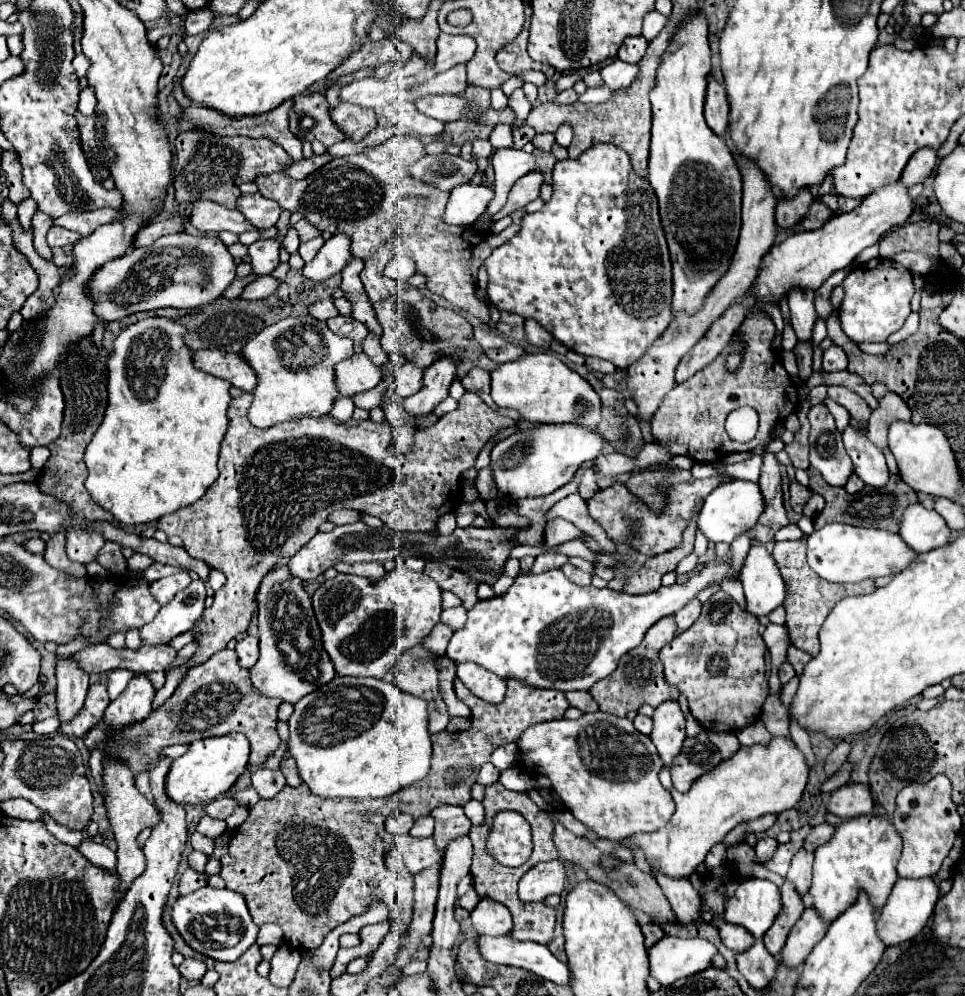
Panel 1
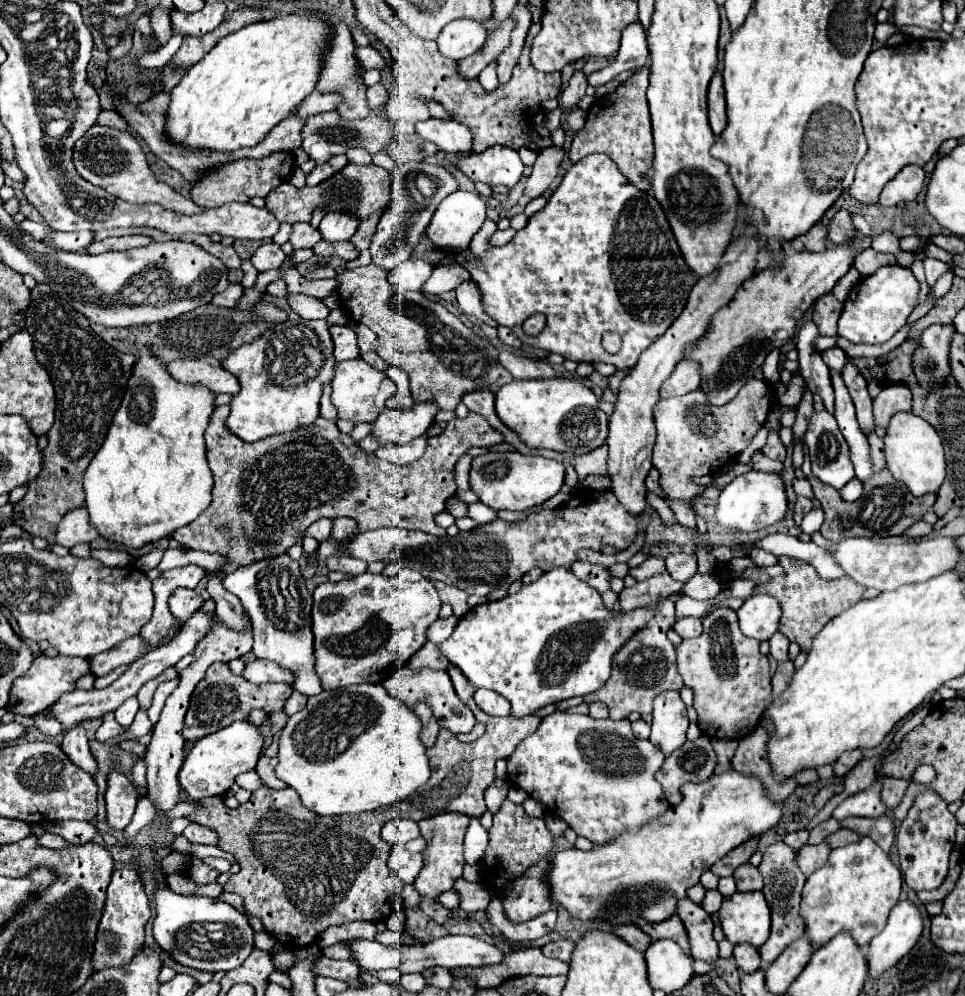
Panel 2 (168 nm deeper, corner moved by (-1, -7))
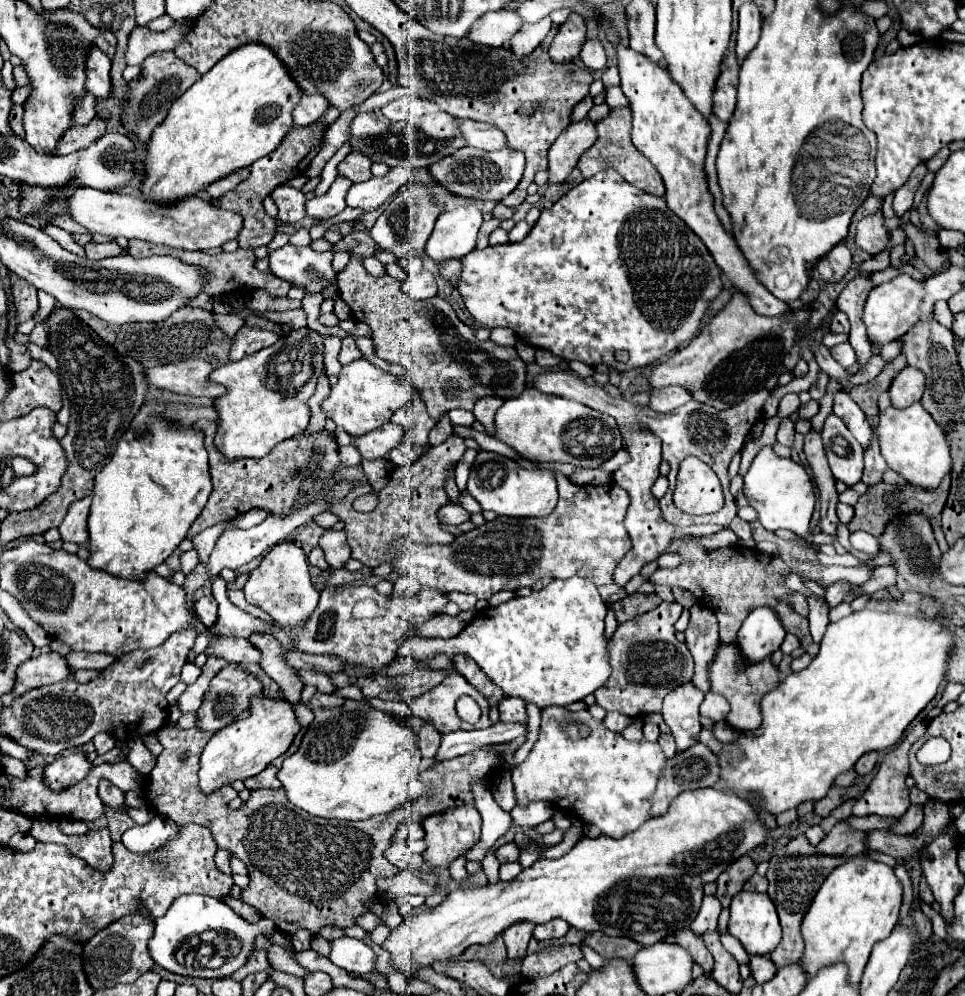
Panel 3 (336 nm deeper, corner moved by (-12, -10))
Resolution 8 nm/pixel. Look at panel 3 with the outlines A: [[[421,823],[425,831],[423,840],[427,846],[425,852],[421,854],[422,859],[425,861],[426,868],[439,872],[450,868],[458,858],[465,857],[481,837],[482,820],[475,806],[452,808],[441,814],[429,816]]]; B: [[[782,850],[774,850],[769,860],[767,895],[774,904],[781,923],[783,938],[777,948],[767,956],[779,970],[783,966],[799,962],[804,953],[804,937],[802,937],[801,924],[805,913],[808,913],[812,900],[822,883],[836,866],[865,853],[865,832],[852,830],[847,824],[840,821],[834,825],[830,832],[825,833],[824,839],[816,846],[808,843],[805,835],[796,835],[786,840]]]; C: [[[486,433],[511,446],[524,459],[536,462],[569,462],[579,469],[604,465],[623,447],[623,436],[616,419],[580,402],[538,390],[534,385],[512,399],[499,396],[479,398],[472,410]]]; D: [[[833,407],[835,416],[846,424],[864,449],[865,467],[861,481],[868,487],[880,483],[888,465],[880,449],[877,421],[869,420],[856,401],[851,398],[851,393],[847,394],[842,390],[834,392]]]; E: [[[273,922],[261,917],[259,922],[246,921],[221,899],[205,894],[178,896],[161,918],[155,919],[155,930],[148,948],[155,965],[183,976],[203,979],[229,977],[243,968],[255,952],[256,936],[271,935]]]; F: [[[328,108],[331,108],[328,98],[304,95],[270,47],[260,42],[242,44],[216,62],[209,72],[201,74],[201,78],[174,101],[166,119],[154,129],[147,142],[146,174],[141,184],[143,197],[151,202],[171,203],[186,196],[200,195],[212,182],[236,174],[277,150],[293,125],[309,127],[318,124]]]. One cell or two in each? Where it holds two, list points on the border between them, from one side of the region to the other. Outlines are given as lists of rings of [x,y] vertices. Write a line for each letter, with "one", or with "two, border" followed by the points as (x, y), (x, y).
A: one
B: two, border (815, 846), (821, 854), (838, 856), (844, 859)
C: two, border (505, 399), (495, 411), (493, 420), (495, 426), (494, 435)
D: two, border (870, 420), (872, 434), (870, 443), (864, 449)
E: one
F: two, border (305, 95), (292, 112), (293, 124)

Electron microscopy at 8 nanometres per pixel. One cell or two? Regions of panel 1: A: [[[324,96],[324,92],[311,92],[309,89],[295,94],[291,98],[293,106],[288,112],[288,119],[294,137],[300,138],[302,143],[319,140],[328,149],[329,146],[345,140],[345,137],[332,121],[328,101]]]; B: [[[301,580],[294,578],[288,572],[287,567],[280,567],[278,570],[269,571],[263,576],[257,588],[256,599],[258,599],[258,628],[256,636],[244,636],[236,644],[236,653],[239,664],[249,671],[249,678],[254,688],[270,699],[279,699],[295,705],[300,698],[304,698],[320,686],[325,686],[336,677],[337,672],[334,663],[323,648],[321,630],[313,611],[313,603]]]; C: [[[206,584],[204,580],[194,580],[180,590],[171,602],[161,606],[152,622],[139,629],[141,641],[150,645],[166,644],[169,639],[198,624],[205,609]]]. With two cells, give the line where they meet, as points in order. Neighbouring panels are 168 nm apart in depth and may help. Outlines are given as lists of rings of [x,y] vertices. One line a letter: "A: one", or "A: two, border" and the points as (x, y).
A: one
B: two, border (257, 636), (258, 656), (253, 666), (248, 670)
C: one

